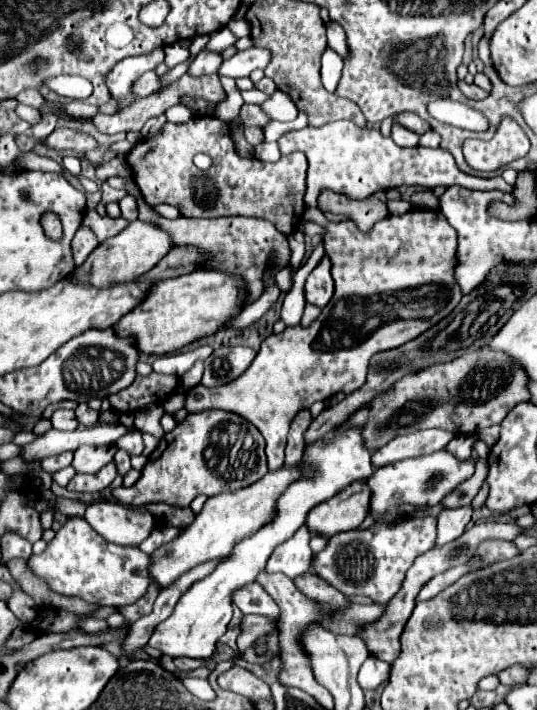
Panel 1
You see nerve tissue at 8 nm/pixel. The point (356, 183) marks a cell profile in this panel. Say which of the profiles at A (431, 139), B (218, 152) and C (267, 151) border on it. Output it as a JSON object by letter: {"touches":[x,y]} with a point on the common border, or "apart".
{"A":{"touches":[429,147]},"B":{"touches":[306,172]},"C":{"touches":[279,148]}}

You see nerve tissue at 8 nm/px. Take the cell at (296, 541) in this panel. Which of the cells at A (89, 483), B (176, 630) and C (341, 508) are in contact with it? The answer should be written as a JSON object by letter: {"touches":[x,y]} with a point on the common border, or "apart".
{"A":"apart","B":{"touches":[281,543]},"C":{"touches":[308,529]}}

